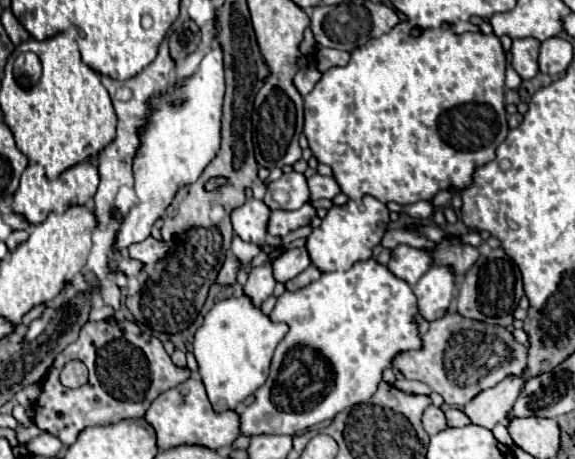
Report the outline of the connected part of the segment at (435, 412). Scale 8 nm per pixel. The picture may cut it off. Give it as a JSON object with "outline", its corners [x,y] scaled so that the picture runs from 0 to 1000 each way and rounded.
{"outline":[[[748,882],[748,887],[737,895],[734,922],[737,922],[737,935],[741,935],[744,948],[758,948],[758,943],[765,943],[769,935],[776,935],[776,908],[772,908],[772,900],[769,900],[765,887],[755,887],[755,882]]]}

